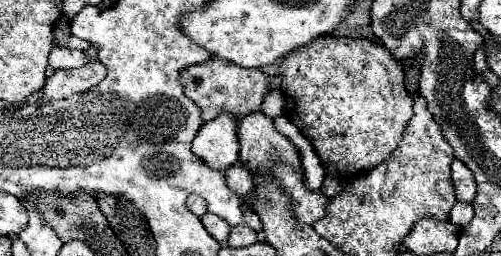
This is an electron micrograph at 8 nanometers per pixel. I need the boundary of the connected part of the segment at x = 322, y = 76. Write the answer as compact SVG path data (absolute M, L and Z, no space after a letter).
M318 37L314 43L288 53L280 63L282 73L282 93L286 99L284 115L302 131L302 135L312 143L316 155L320 157L326 175L338 179L350 179L364 175L374 169L402 141L402 131L412 117L412 97L404 89L402 65L388 53L386 47L370 39L346 39L346 37Z

